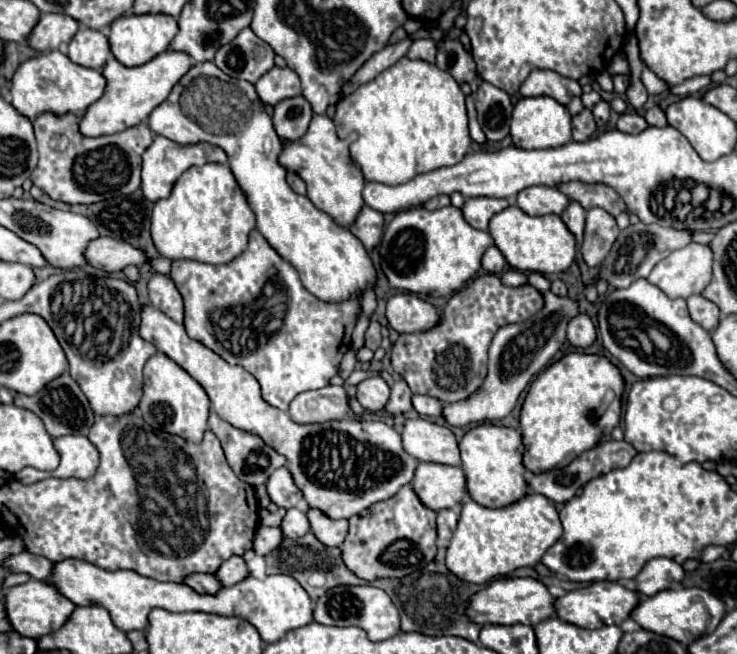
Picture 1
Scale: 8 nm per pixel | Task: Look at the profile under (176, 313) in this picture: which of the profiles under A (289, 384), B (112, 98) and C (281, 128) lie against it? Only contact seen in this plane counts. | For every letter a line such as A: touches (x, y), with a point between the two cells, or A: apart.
A: touches (180, 295)
B: apart
C: apart

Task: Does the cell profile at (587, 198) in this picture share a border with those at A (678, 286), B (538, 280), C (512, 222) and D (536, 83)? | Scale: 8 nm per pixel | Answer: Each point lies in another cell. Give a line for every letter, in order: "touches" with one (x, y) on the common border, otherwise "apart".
A: apart
B: apart
C: apart
D: apart

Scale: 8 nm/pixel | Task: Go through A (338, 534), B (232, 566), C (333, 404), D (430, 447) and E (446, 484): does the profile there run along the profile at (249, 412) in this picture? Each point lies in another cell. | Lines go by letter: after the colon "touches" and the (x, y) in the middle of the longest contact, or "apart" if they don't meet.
A: touches (325, 513)
B: apart
C: touches (313, 423)
D: touches (405, 449)
E: touches (414, 473)

